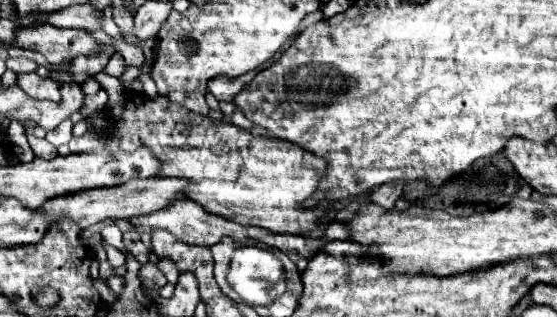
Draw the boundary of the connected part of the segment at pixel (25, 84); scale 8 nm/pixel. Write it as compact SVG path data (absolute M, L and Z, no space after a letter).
M21 73L17 75L17 85L33 99L49 99L49 101L61 101L59 95L59 83L53 79L43 79L37 73Z

